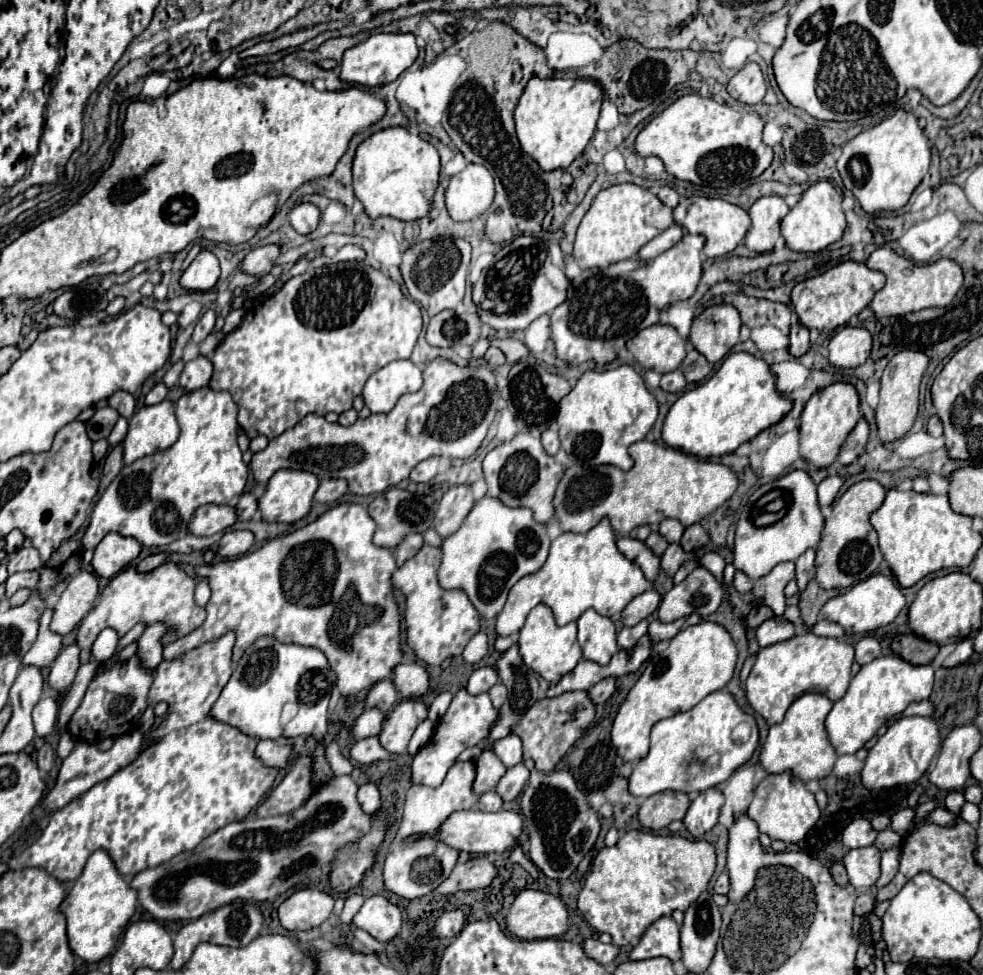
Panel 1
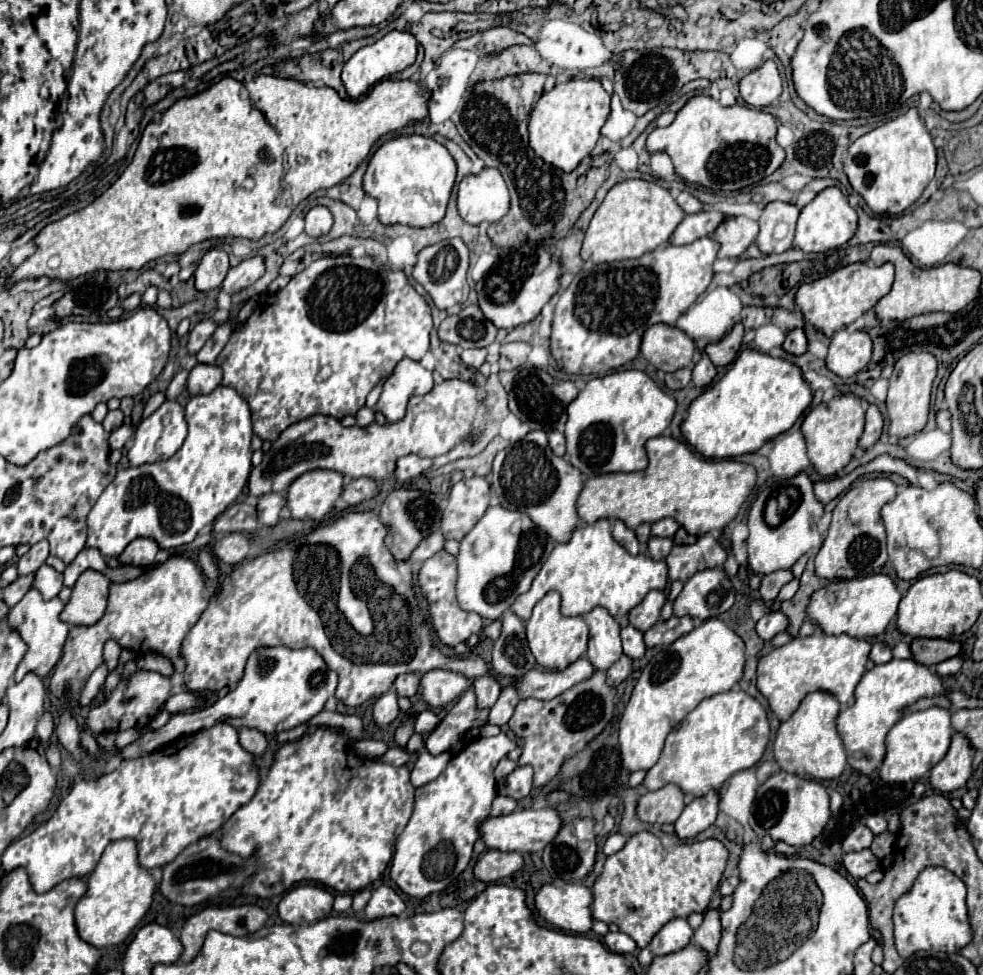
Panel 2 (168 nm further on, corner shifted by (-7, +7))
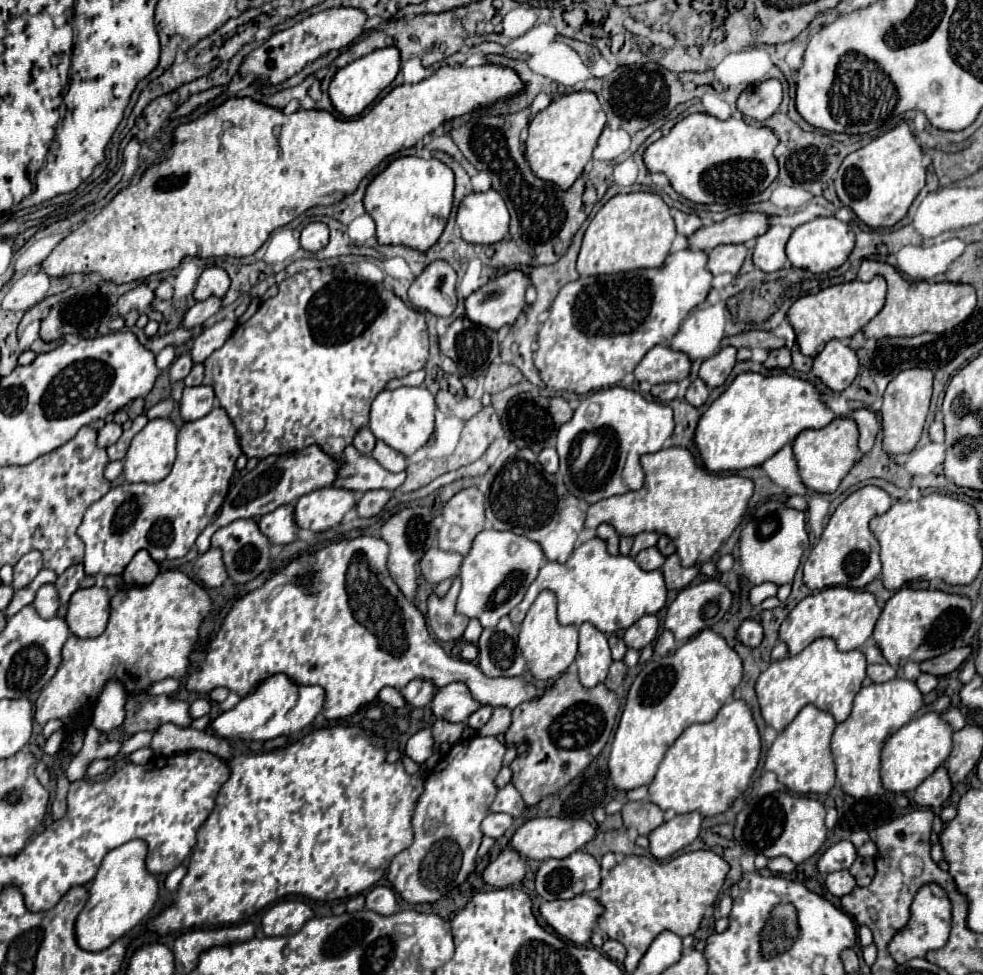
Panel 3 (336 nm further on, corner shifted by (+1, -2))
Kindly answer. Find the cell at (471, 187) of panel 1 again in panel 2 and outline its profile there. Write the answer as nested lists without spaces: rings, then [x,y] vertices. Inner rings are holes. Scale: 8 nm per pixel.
[[[484,167],[478,175],[468,175],[458,185],[458,211],[470,225],[502,219],[508,205],[508,187],[498,169]]]

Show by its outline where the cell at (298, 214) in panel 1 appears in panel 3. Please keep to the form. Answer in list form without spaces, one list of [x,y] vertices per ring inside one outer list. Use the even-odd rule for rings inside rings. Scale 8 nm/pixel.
[[[312,222],[302,230],[300,236],[300,246],[308,252],[318,252],[326,246],[328,242],[328,226],[322,222]]]

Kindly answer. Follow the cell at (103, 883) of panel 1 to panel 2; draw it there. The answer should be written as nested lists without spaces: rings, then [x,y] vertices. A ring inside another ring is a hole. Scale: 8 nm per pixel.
[[[132,839],[112,841],[104,849],[96,869],[90,873],[86,895],[74,907],[78,935],[98,949],[122,943],[150,909],[154,891],[156,881],[138,865],[136,843]]]

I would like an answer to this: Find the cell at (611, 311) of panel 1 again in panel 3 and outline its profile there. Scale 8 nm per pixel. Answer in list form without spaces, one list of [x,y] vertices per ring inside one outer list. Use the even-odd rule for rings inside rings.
[[[686,248],[670,254],[662,268],[640,268],[624,274],[590,276],[566,284],[550,306],[548,320],[542,324],[538,334],[534,366],[540,372],[542,382],[554,390],[566,390],[574,394],[610,388],[616,386],[628,372],[632,372],[652,346],[670,346],[682,320],[692,308],[706,300],[712,288],[712,274],[706,268],[706,260],[708,256],[702,250]]]

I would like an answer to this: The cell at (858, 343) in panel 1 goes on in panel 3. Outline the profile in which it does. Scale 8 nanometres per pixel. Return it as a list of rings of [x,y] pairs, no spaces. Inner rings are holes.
[[[830,340],[826,348],[814,358],[812,374],[820,378],[830,390],[842,392],[858,376],[858,356],[842,340]]]

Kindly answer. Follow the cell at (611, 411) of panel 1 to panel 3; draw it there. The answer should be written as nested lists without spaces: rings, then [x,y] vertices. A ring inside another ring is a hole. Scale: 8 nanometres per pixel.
[[[612,386],[606,390],[592,392],[586,396],[586,400],[580,402],[572,420],[566,422],[558,432],[558,442],[556,442],[556,452],[560,456],[558,474],[562,476],[570,494],[584,500],[586,504],[594,504],[602,498],[610,498],[616,494],[640,490],[644,484],[640,456],[658,452],[662,444],[672,436],[672,432],[674,432],[674,420],[670,406],[660,402],[648,402],[638,392],[626,390],[622,386]]]

